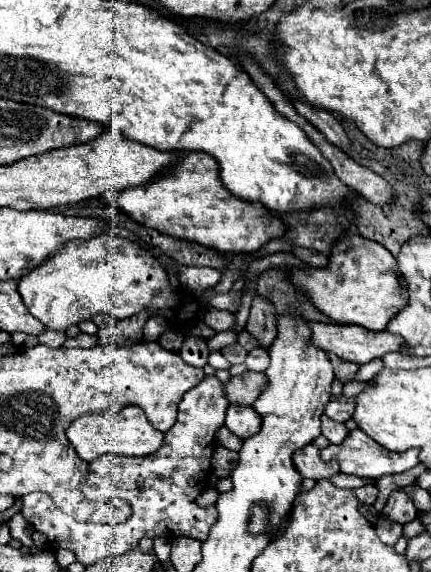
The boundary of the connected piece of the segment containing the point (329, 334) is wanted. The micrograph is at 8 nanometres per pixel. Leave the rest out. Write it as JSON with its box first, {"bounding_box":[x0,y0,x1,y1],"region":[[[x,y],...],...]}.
{"bounding_box":[308,321,402,363],"region":[[[308,321],[310,329],[312,329],[312,337],[310,337],[310,343],[314,343],[316,347],[328,351],[328,353],[334,353],[338,355],[340,359],[348,359],[352,363],[368,363],[376,357],[382,357],[384,353],[388,351],[398,351],[402,339],[398,335],[392,335],[388,331],[368,331],[364,327],[358,327],[358,325],[330,325],[330,323],[312,323]]]}

